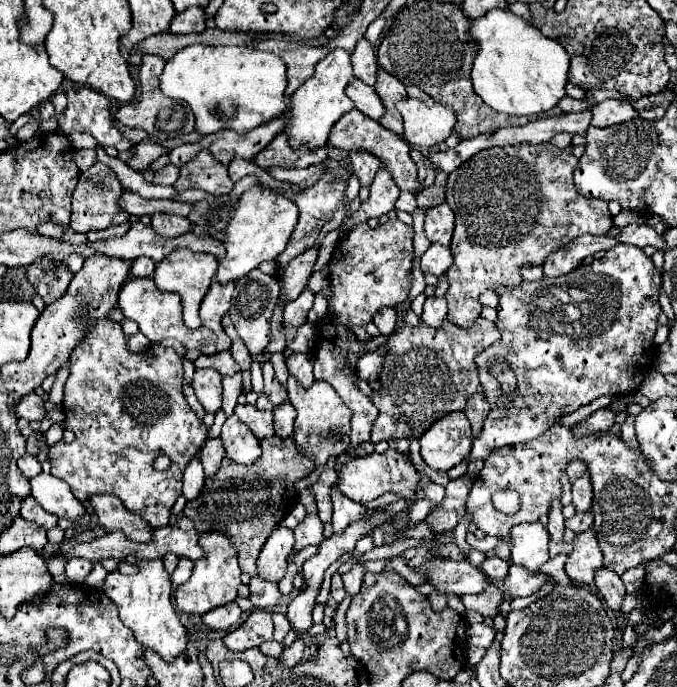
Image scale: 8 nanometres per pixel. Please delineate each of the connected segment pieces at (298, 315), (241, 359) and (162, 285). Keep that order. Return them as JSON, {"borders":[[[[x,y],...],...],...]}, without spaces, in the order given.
{"borders":[[[[305,288],[305,290],[299,294],[299,298],[287,302],[285,318],[283,318],[285,330],[287,330],[287,342],[291,342],[293,336],[297,334],[299,326],[303,326],[303,324],[307,322],[307,312],[309,312],[311,306],[313,306],[313,298],[315,298],[315,294],[313,294],[309,288]]],[[[223,316],[223,330],[225,334],[231,338],[231,354],[235,358],[235,362],[241,366],[241,374],[243,374],[243,390],[245,392],[251,392],[251,380],[249,380],[249,374],[251,374],[251,354],[247,350],[247,346],[241,342],[239,334],[235,332],[233,324],[231,324],[231,318],[229,316]]],[[[175,250],[167,258],[163,258],[157,268],[155,268],[155,284],[159,290],[167,292],[177,292],[183,300],[183,320],[187,328],[199,328],[199,306],[201,300],[205,298],[211,280],[217,272],[217,258],[213,254],[191,254],[189,250]]]]}

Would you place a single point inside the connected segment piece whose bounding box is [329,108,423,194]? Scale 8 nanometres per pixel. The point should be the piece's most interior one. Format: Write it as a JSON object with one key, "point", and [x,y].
{"point":[353,132]}

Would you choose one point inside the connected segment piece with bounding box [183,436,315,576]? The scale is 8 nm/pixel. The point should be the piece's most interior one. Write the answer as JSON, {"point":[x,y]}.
{"point":[261,494]}

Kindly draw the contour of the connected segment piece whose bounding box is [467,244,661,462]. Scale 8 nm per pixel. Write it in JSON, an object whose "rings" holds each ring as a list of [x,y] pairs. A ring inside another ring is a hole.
{"rings":[[[617,244],[603,258],[577,266],[573,272],[559,278],[543,276],[533,282],[523,280],[513,288],[499,284],[495,288],[495,294],[499,296],[497,328],[501,332],[501,340],[497,342],[497,348],[493,344],[477,358],[483,396],[487,398],[491,412],[483,422],[483,430],[473,442],[473,450],[467,462],[471,458],[485,460],[493,450],[501,446],[539,438],[549,426],[553,426],[557,418],[591,404],[599,396],[627,396],[631,392],[635,394],[641,380],[653,366],[653,336],[657,330],[657,316],[661,312],[659,288],[661,274],[653,266],[651,258],[641,248],[627,244]],[[499,356],[509,362],[517,376],[517,390],[511,392],[513,400],[509,404],[503,402],[503,390],[497,378],[489,372],[489,360]]]}

